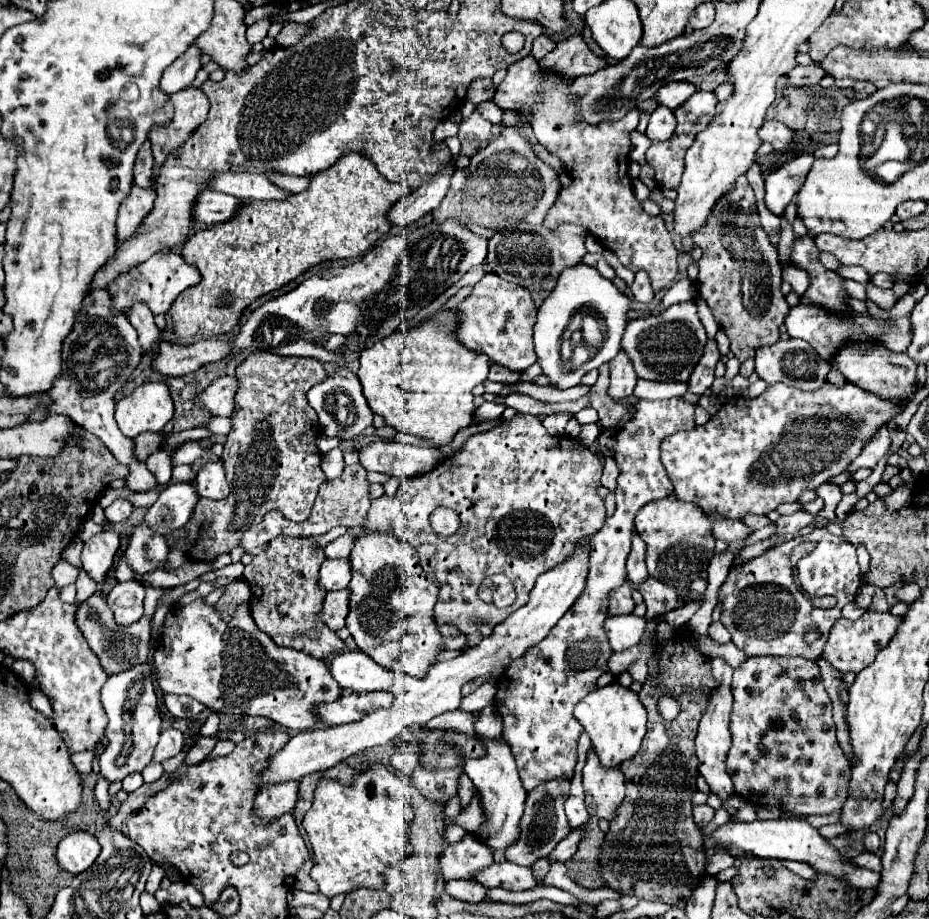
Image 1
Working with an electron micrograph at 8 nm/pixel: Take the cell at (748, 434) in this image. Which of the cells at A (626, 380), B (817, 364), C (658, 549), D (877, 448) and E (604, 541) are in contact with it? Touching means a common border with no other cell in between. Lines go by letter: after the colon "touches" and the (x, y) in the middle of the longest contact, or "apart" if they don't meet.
A: apart
B: touches (797, 387)
C: touches (693, 503)
D: touches (865, 445)
E: touches (661, 460)

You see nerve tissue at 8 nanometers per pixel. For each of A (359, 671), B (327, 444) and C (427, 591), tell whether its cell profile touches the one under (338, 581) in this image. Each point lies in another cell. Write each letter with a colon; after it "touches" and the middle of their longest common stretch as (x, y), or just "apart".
A: apart
B: apart
C: touches (350, 572)

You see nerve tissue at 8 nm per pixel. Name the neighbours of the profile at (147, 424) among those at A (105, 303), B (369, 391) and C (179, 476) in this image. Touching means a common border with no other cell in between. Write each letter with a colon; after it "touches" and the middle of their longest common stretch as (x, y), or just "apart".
A: touches (117, 424)
B: apart
C: apart

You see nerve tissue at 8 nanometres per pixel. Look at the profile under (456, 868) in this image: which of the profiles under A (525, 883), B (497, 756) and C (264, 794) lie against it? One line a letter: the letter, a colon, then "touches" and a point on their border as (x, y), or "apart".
A: touches (482, 869)
B: touches (484, 842)
C: apart

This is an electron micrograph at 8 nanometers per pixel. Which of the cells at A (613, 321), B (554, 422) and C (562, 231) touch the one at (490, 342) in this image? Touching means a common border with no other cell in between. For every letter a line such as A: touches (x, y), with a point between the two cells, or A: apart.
A: touches (532, 336)
B: apart
C: touches (511, 282)

